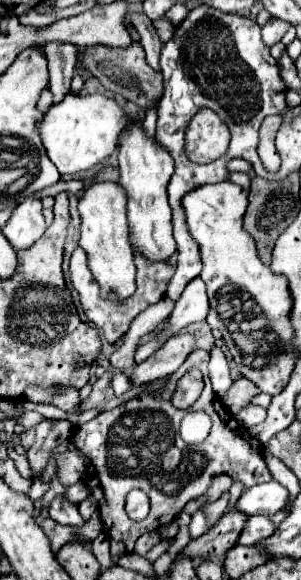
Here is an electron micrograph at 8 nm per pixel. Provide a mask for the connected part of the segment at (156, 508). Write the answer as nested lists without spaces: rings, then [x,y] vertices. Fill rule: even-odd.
[[[205,350],[193,352],[187,362],[173,376],[169,376],[167,386],[161,394],[145,394],[141,398],[129,400],[123,406],[101,412],[91,422],[75,428],[69,438],[69,450],[79,452],[85,458],[85,484],[89,486],[93,498],[99,502],[99,514],[111,540],[113,560],[131,554],[135,540],[141,534],[157,530],[161,524],[173,522],[189,500],[201,498],[207,492],[213,476],[227,474],[233,480],[239,480],[243,484],[243,490],[271,480],[263,458],[263,446],[249,434],[247,428],[237,426],[237,420],[231,416],[229,410],[223,408],[223,404],[211,390],[209,378],[205,378],[205,390],[191,406],[191,410],[203,410],[211,416],[211,434],[197,446],[189,446],[181,440],[179,422],[187,414],[187,410],[175,410],[175,406],[171,404],[171,394],[175,392],[177,380],[189,368],[199,368],[201,374],[207,374],[207,364],[209,354]],[[131,488],[143,488],[143,492],[151,500],[151,512],[141,522],[133,522],[125,512],[125,496]]]

